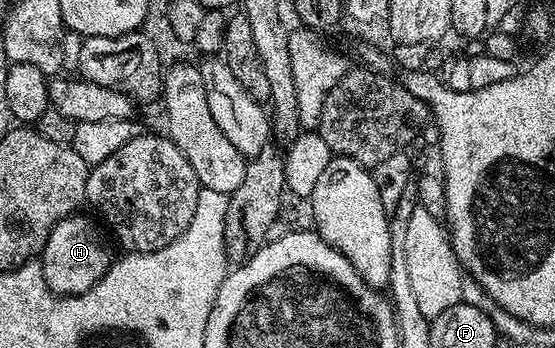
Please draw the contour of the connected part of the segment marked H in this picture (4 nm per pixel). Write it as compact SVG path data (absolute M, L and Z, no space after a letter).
M73 215L62 219L50 231L50 239L46 239L44 252L38 260L42 267L42 275L46 279L46 287L52 293L59 293L62 297L73 297L79 293L90 291L102 275L112 266L114 254L108 250L102 234L96 230L96 225L88 217Z

